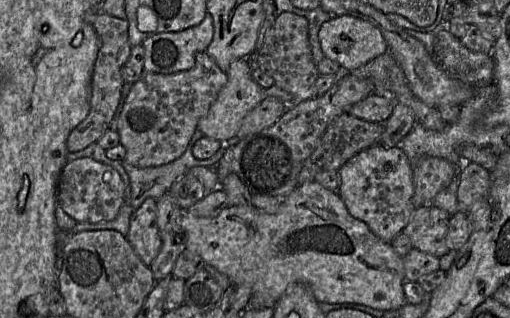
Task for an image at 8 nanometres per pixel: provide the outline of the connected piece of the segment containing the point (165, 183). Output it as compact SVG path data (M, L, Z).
M198 128L195 130L186 151L178 159L156 167L138 168L127 162L121 161L131 187L131 206L137 210L147 198L159 199L169 192L171 185L190 168L204 166L214 168L229 146L222 143L222 147L209 159L199 160L193 156L195 143L204 136Z

